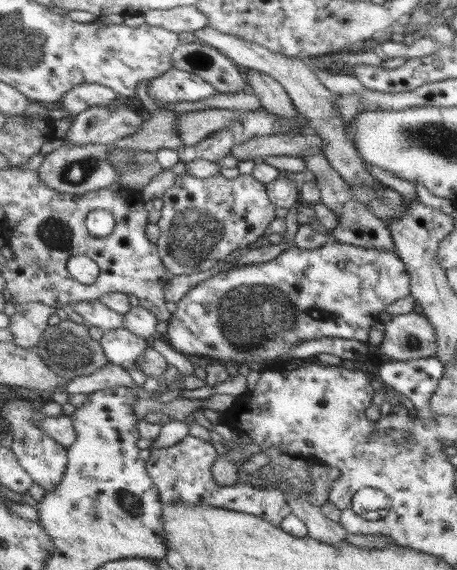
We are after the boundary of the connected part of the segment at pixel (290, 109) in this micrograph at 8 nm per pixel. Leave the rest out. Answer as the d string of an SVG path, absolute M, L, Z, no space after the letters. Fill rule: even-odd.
M248 68L248 78L255 94L261 100L261 107L276 115L288 116L288 118L300 116L298 107L294 105L294 99L290 97L286 87L273 75Z

